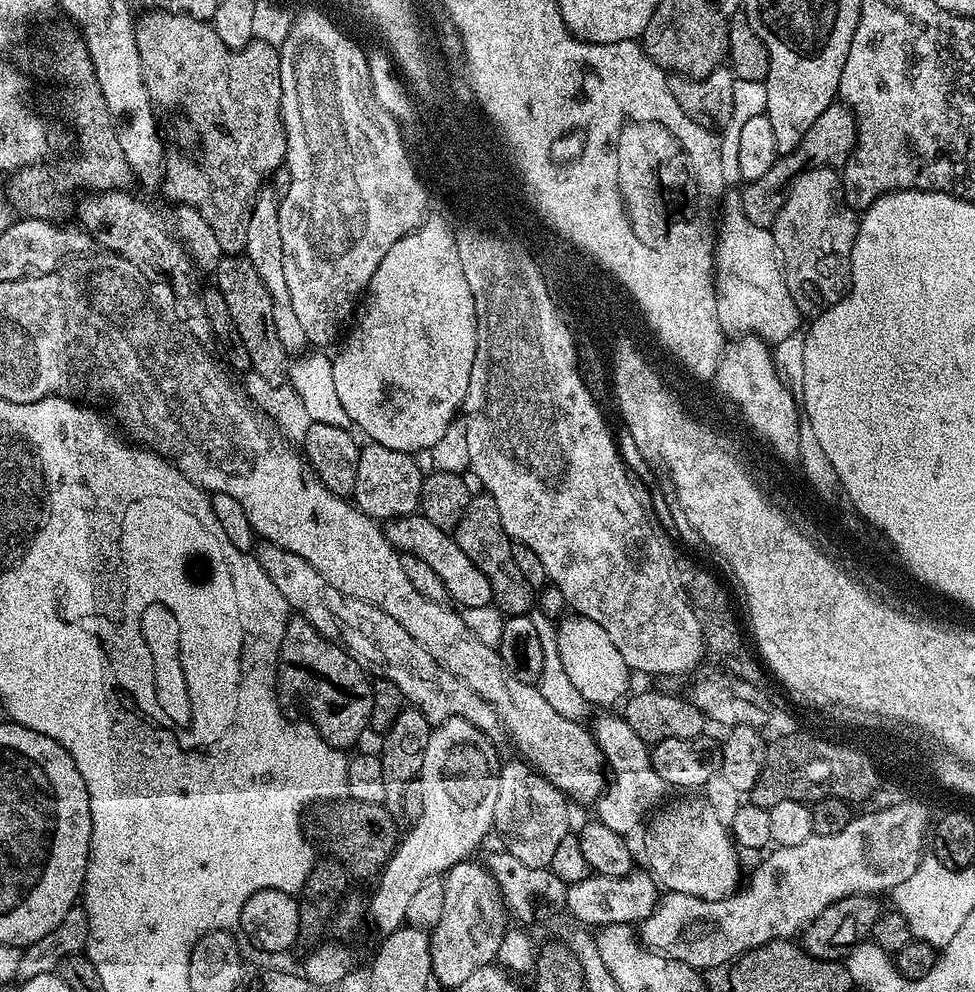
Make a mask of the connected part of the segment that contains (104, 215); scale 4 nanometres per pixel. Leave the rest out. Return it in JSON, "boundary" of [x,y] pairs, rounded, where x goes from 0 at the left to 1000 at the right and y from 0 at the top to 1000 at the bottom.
{"boundary":[[[131,192],[99,194],[89,200],[91,202],[82,210],[81,225],[86,233],[93,237],[102,249],[103,246],[107,249],[104,251],[132,262],[153,287],[156,285],[164,290],[172,290],[173,300],[181,305],[179,326],[206,349],[218,346],[217,330],[209,311],[207,290],[201,287],[199,267],[188,247],[171,229],[168,231],[164,227],[159,212],[134,198]]]}

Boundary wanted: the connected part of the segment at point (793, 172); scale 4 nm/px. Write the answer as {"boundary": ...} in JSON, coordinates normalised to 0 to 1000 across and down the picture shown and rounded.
{"boundary":[[[854,103],[847,112],[839,115],[835,127],[827,131],[827,139],[823,139],[821,146],[812,153],[805,153],[782,175],[782,179],[768,181],[762,186],[763,195],[757,202],[758,209],[762,210],[765,220],[781,232],[791,231],[792,225],[804,207],[805,195],[809,185],[832,166],[835,169],[865,170],[866,165],[874,158],[878,150],[878,117],[865,103]]]}

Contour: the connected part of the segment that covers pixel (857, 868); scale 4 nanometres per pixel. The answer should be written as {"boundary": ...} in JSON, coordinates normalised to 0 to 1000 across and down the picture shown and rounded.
{"boundary":[[[938,811],[916,816],[903,813],[899,819],[875,822],[874,828],[865,837],[859,837],[859,841],[835,841],[827,845],[823,853],[793,854],[787,860],[788,867],[782,868],[772,877],[771,884],[768,887],[766,884],[762,894],[742,907],[721,907],[708,901],[681,899],[671,918],[655,932],[654,947],[666,960],[686,964],[715,978],[750,973],[755,965],[777,954],[791,952],[794,948],[819,945],[829,930],[839,925],[839,921],[843,921],[843,917],[850,915],[857,907],[869,903],[898,903],[903,899],[911,901],[916,895],[925,893],[925,889],[929,889],[929,885],[942,877],[950,862],[950,854],[944,849],[947,837],[948,819]]]}

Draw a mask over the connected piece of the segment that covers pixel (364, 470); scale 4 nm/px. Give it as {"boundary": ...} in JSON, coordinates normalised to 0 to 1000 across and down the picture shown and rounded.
{"boundary":[[[374,447],[367,462],[367,486],[363,497],[365,511],[387,526],[424,519],[431,511],[431,491],[435,489],[435,480],[427,464],[426,459],[400,454],[400,450]]]}

